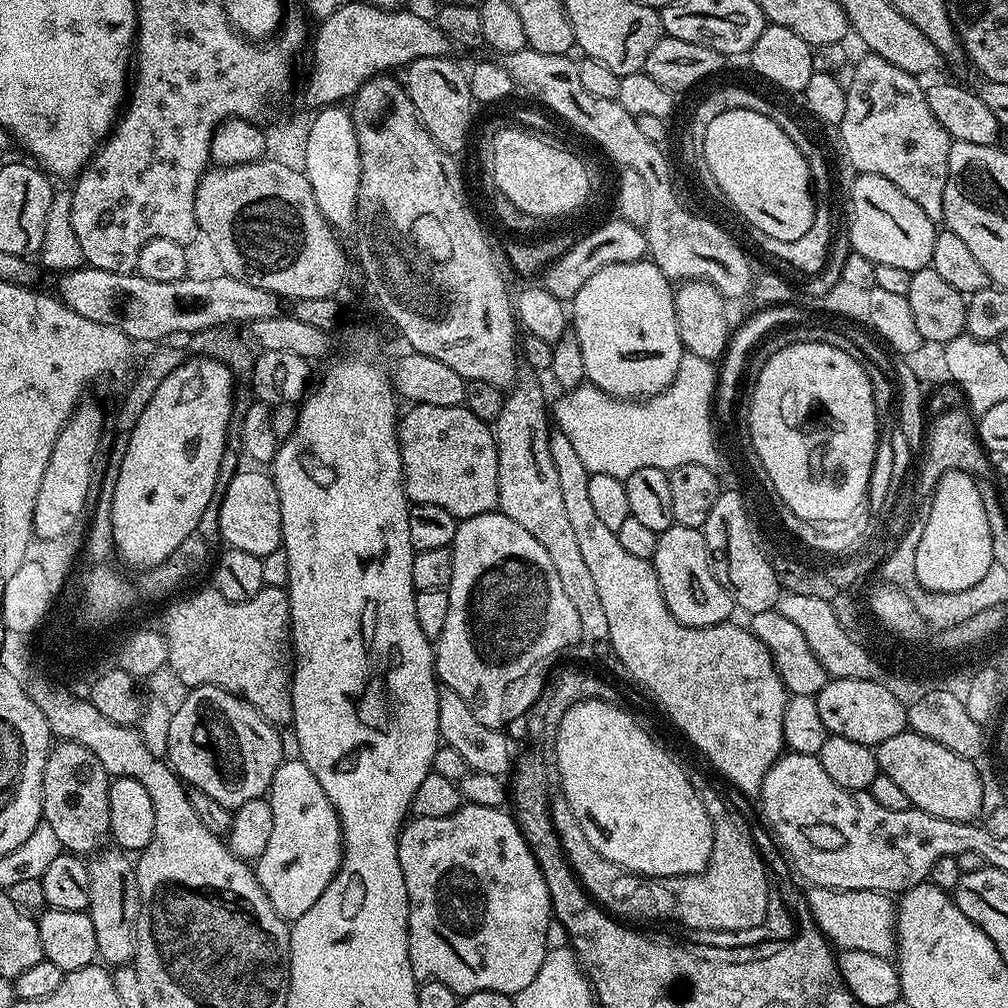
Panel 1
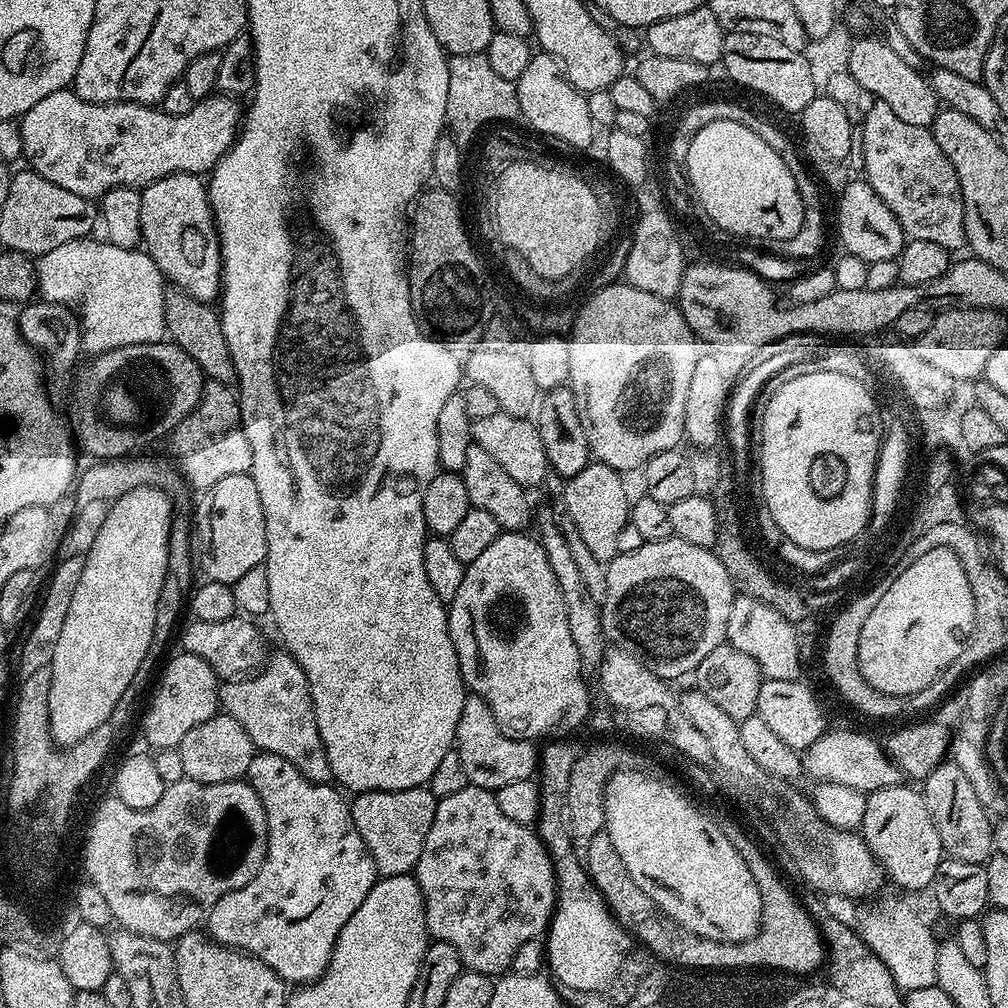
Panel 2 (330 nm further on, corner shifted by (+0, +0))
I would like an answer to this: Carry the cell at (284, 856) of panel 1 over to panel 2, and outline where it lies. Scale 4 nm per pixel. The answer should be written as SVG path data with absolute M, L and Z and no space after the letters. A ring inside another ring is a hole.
M262 751L253 755L246 780L266 810L266 858L258 874L250 878L246 886L226 894L209 910L206 932L220 944L238 948L266 962L266 966L273 968L289 985L303 986L320 979L321 974L328 969L338 934L342 934L342 928L346 922L350 922L350 914L362 906L362 898L366 898L366 894L370 894L376 884L376 860L370 854L366 842L362 842L358 826L354 826L349 801L343 800L339 796L341 793L332 784L310 782L298 769L290 766L286 758Z

